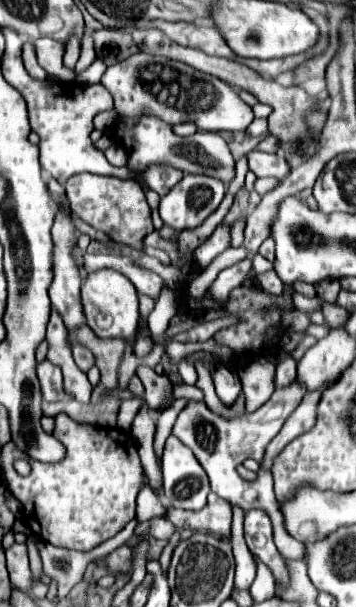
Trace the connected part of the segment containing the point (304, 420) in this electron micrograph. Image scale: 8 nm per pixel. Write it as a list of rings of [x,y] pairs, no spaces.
[[[310,392],[310,396],[304,396],[302,402],[296,406],[296,410],[288,416],[288,420],[284,422],[282,430],[278,432],[278,436],[268,444],[266,450],[266,464],[268,468],[272,466],[272,458],[296,436],[308,432],[314,424],[316,424],[316,406],[320,400],[322,392]]]

